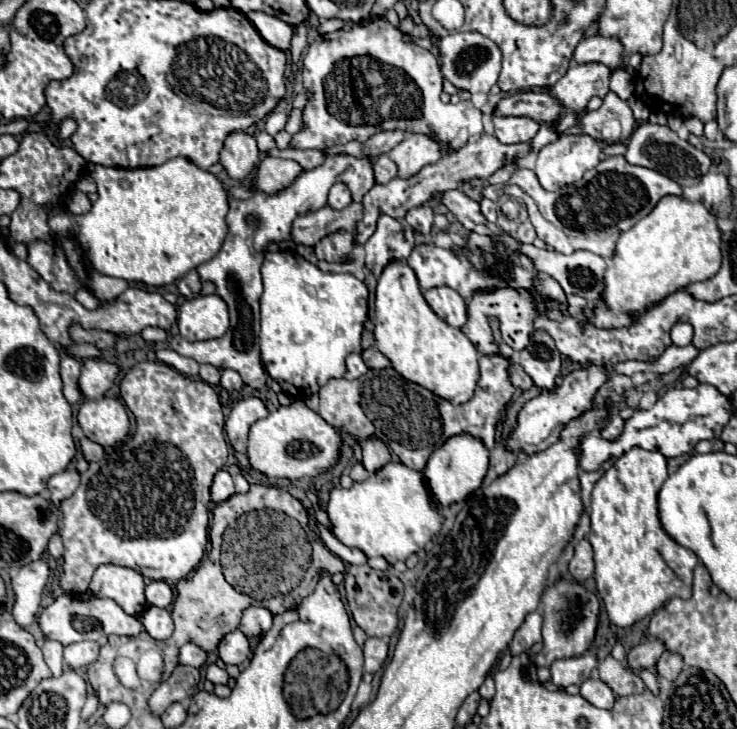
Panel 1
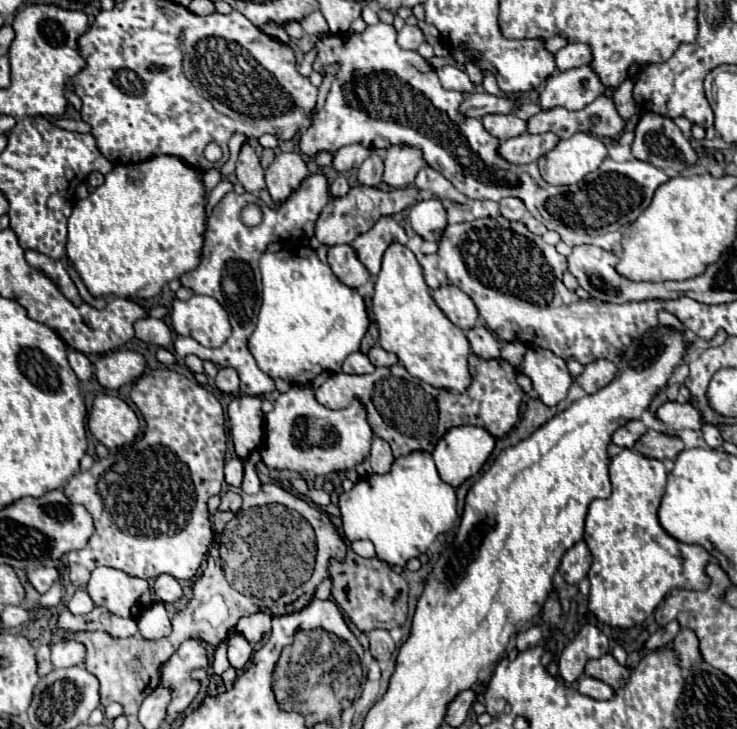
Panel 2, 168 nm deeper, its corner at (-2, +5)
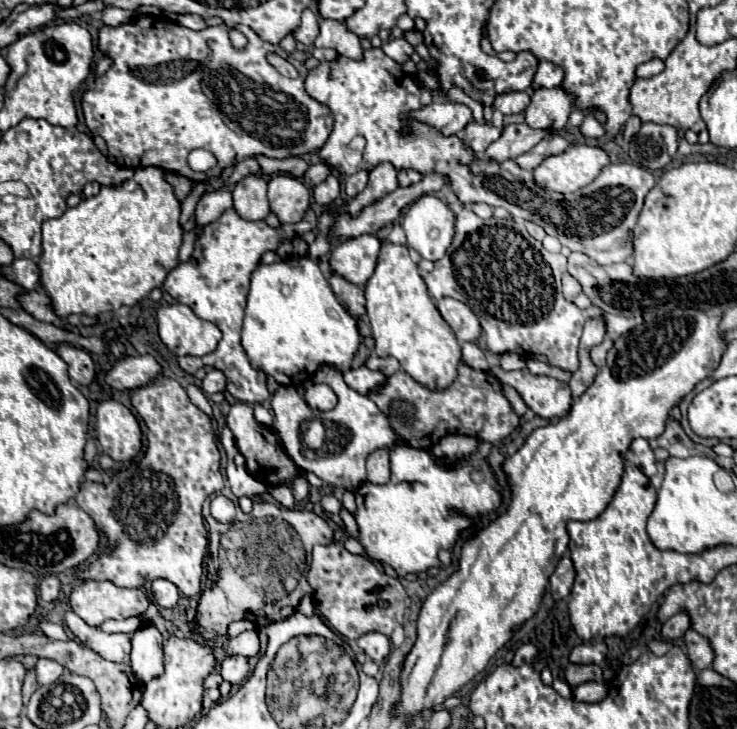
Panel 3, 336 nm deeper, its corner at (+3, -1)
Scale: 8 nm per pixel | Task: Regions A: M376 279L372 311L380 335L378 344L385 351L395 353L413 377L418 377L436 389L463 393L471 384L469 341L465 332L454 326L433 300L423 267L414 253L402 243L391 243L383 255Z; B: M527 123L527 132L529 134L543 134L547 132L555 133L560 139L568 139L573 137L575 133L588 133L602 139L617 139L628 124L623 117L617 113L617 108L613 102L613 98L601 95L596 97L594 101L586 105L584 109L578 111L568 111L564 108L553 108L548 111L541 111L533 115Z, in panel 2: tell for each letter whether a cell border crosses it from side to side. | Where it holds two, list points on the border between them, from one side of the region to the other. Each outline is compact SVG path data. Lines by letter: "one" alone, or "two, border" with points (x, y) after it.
A: one
B: one

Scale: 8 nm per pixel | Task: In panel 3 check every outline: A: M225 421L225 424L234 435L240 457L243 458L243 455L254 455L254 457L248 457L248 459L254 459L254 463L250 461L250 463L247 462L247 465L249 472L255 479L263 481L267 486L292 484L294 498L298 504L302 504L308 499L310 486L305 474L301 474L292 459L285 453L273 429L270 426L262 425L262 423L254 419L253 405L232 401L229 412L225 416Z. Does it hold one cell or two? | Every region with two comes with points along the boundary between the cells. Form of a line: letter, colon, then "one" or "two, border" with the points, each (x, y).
A: one

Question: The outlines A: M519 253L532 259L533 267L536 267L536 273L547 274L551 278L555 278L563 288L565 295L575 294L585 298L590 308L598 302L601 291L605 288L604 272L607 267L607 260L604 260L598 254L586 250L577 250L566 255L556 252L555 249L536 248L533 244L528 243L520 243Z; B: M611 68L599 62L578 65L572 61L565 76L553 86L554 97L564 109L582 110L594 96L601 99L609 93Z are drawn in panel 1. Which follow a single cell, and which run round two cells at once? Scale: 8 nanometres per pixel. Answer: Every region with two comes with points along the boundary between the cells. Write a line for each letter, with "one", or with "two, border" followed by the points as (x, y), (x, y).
A: one
B: one

